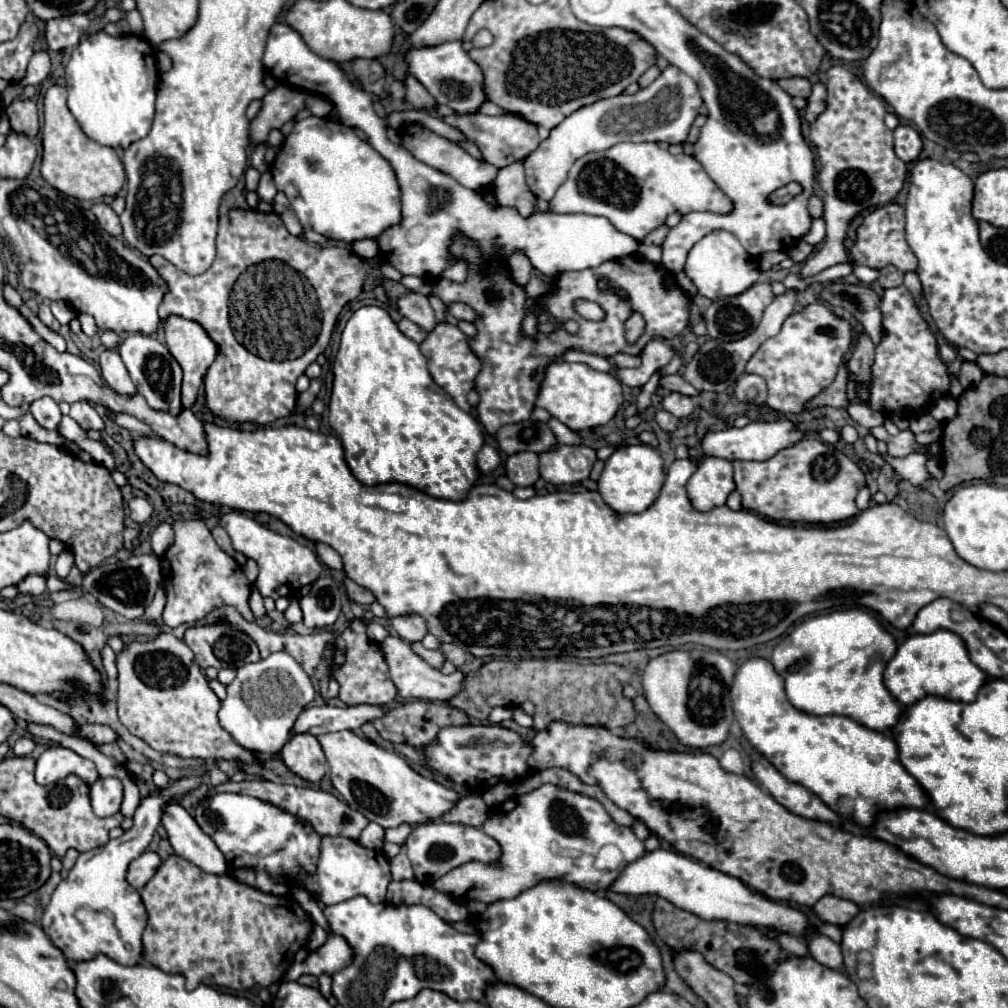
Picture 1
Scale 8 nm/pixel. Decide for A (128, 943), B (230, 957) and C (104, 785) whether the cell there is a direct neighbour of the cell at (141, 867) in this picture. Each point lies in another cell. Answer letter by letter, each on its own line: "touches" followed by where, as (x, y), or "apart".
A: touches (127, 870)
B: touches (153, 875)
C: apart

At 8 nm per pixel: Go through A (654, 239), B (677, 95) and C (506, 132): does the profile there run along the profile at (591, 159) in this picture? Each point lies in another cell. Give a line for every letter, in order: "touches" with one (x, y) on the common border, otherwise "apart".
A: touches (652, 231)
B: touches (602, 150)
C: apart

